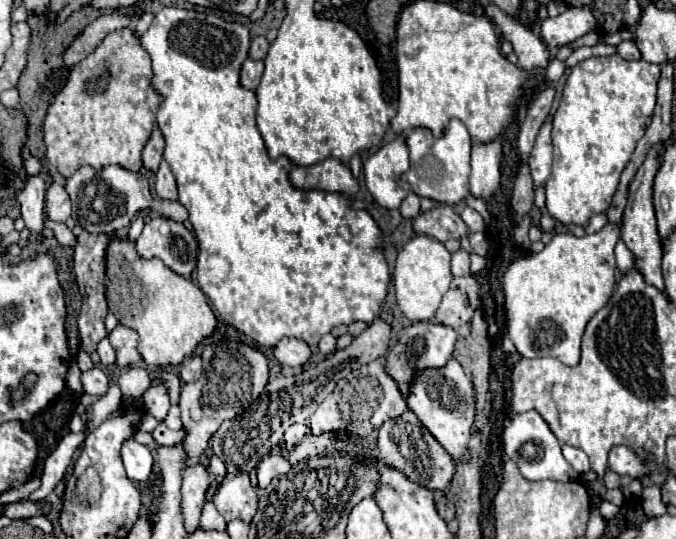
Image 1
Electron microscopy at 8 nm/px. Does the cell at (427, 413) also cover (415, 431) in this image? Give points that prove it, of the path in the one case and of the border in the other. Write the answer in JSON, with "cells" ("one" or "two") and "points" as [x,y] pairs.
{"cells":"two","points":[[409,410],[414,412],[414,415],[418,417],[422,425],[430,431],[434,439],[442,445],[456,464]]}

